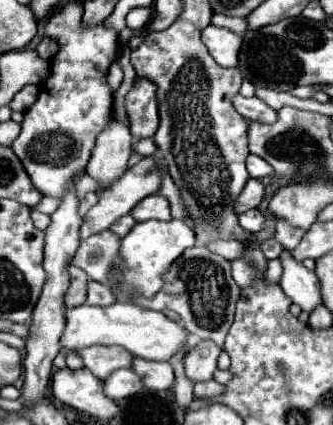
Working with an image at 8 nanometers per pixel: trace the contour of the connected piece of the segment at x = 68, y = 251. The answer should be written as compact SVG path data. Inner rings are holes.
M74 178L74 182L68 186L66 194L62 196L62 202L58 206L58 210L50 216L52 222L46 228L46 246L44 246L44 270L46 270L46 282L42 288L42 294L38 298L38 304L32 312L32 332L30 338L26 340L26 360L24 360L24 368L26 368L26 378L24 378L24 388L22 388L22 400L34 402L38 398L42 398L48 390L50 384L50 372L52 372L52 360L56 358L56 354L60 352L60 334L64 330L64 312L66 312L66 304L64 304L64 294L68 290L68 266L72 256L78 250L80 244L80 226L82 226L82 216L78 214L78 204L80 198L76 196L76 184L78 178Z

